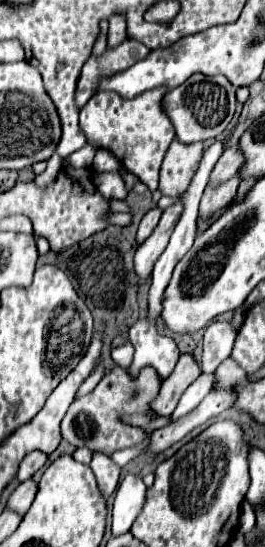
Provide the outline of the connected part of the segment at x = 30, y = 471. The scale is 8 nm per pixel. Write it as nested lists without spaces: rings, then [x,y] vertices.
[[[31,452],[31,454],[27,454],[27,458],[23,458],[23,462],[19,466],[19,472],[17,472],[19,482],[29,480],[45,464],[45,460],[47,460],[47,456],[43,452]]]

